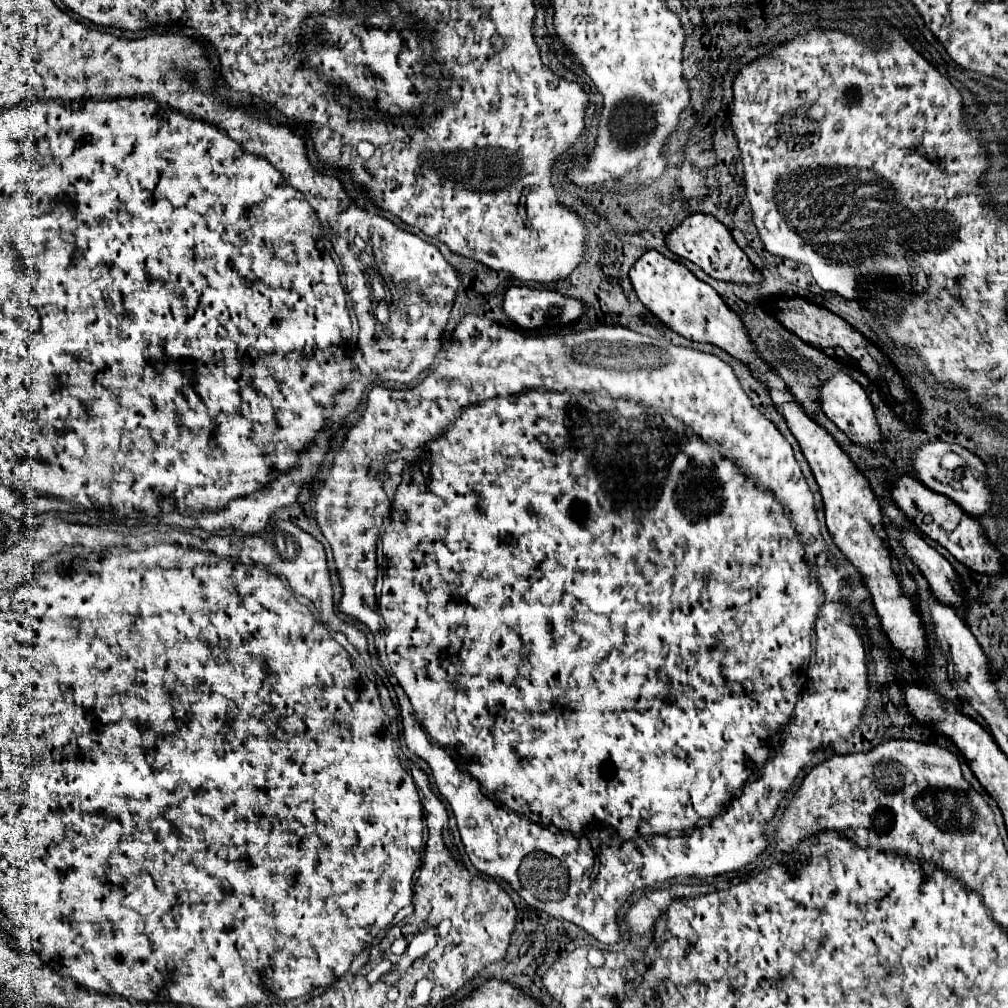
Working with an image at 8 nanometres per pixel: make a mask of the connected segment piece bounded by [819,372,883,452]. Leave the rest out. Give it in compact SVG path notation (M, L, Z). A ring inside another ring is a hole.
M837 372L835 376L831 376L825 382L825 386L819 388L819 400L821 400L823 412L829 416L829 420L833 420L847 434L847 438L853 444L865 446L865 448L869 448L873 452L881 450L881 440L883 438L881 438L881 430L879 430L873 406L871 406L869 398L867 398L865 390L851 376L847 376L845 372Z

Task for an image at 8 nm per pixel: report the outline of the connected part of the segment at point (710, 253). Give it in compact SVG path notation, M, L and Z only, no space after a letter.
M709 214L687 216L673 232L669 232L667 246L673 254L677 254L679 258L691 260L715 280L725 280L733 284L761 284L763 282L763 274L749 262L745 252L735 244L731 232L717 218Z

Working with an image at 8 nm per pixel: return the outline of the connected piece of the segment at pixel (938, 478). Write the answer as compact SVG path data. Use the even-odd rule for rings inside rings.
M941 440L923 444L923 446L917 448L915 454L913 454L913 470L917 470L919 480L921 480L927 488L931 488L933 492L939 492L939 494L951 498L951 500L957 502L967 514L971 514L971 516L973 516L973 514L975 514L975 516L983 516L983 514L987 514L987 512L991 510L993 494L991 494L991 490L989 490L989 486L987 486L987 468L985 468L985 464L983 464L983 460L981 460L979 456L975 456L975 454L969 452L969 450L965 450L963 446L959 446L959 444L947 444L947 442L941 442ZM947 452L959 454L959 456L963 456L963 458L969 462L969 468L967 468L967 472L965 472L963 478L961 478L961 472L959 472L959 470L945 470L945 468L941 466L941 458L943 458Z

